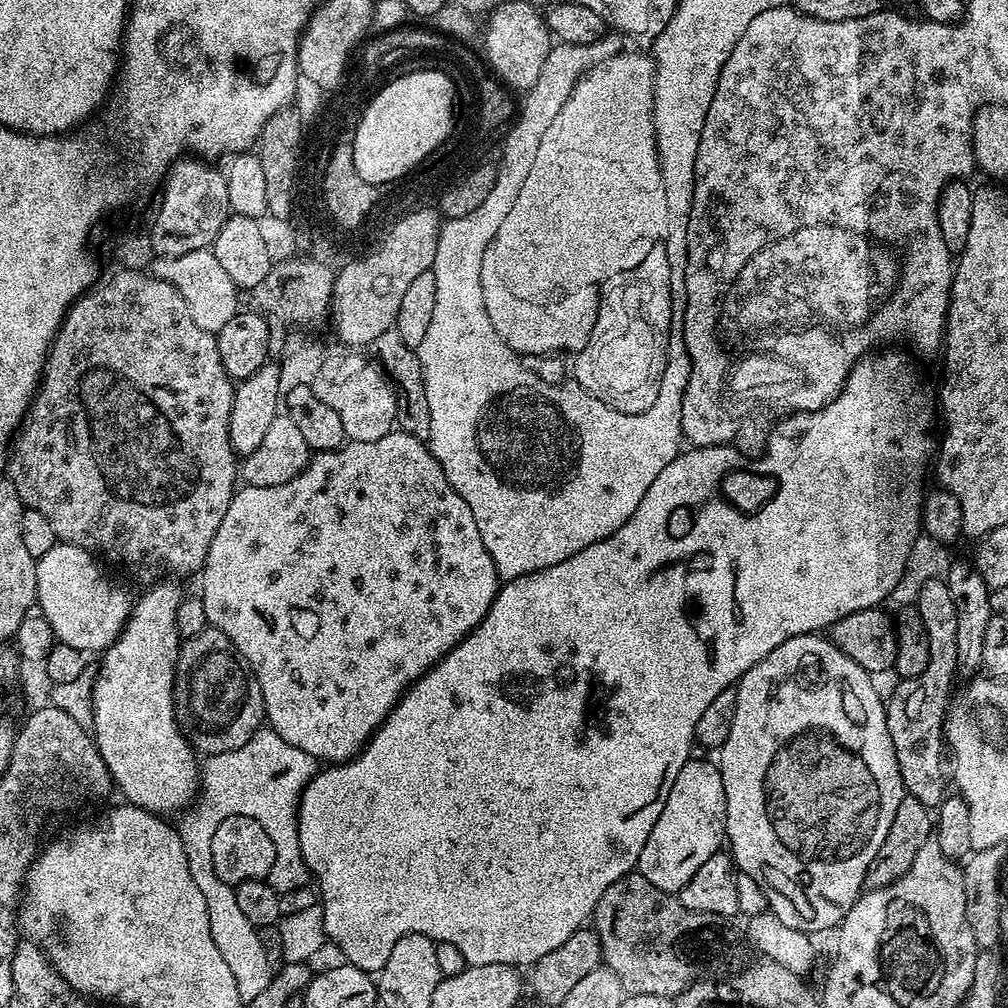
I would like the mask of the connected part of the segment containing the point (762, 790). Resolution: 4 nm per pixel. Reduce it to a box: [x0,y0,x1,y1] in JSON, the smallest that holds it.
[718,634,906,934]

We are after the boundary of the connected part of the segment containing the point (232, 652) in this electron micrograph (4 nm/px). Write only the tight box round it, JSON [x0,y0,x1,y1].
[176,626,266,756]

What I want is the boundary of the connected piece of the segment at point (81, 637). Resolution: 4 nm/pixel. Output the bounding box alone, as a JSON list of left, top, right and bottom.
[36,542,134,654]

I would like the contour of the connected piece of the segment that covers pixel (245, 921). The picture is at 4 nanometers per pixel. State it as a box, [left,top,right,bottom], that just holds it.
[206,880,274,1002]

